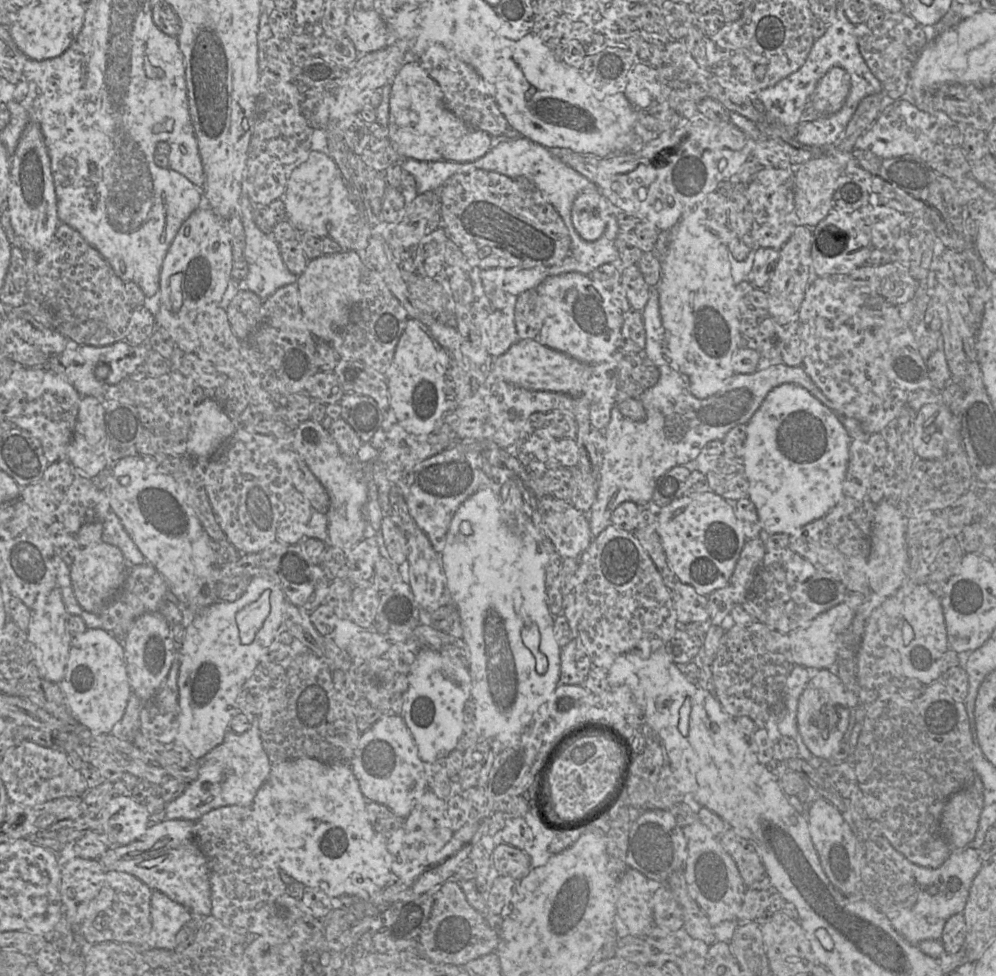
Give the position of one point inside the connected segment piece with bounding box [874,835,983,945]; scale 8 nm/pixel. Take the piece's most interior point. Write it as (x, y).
(942, 892)

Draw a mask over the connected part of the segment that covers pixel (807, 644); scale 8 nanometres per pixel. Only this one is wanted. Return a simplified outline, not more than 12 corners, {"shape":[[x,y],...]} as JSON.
{"shape":[[865,597],[788,633],[795,665],[838,675],[837,655]]}

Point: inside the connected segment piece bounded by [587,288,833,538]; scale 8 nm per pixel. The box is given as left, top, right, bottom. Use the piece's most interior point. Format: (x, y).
(677, 427)

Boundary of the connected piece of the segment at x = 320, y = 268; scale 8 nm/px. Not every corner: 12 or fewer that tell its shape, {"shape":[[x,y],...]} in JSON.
{"shape":[[342,250],[297,276],[313,336],[330,342],[361,299],[362,261]]}

